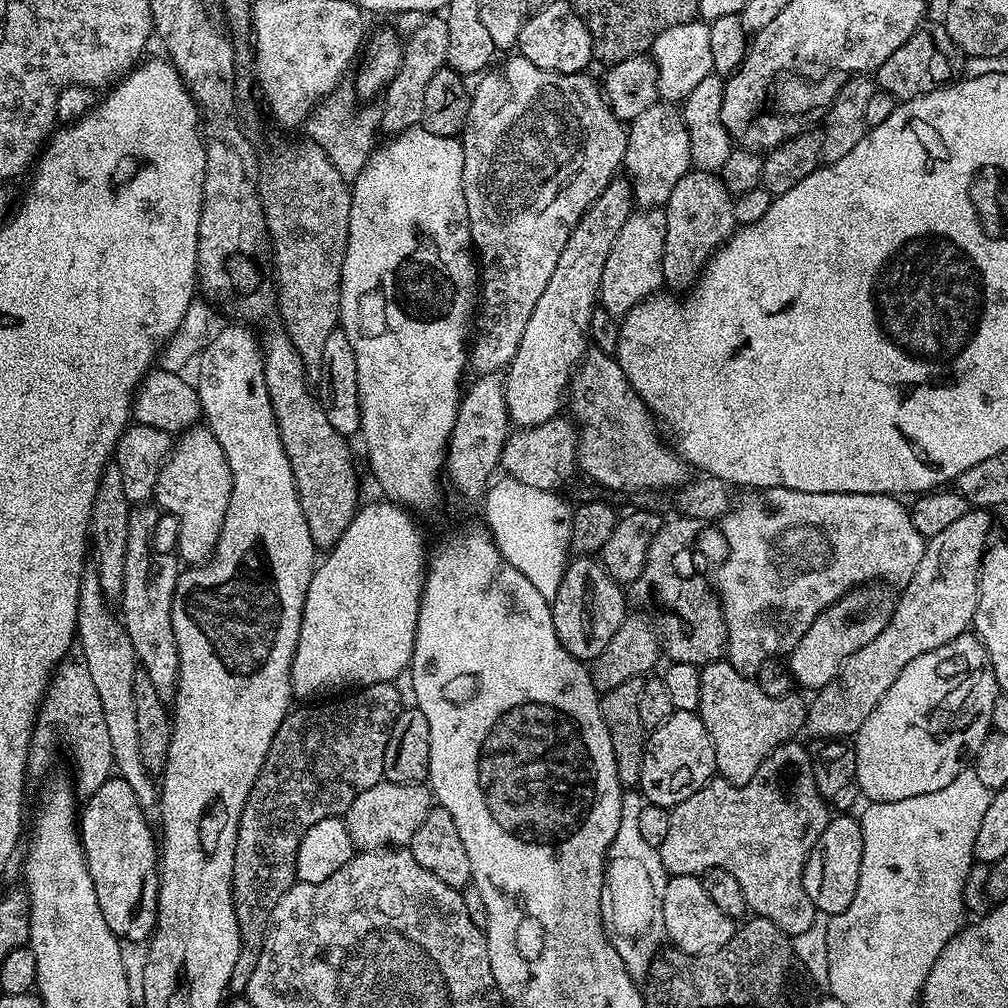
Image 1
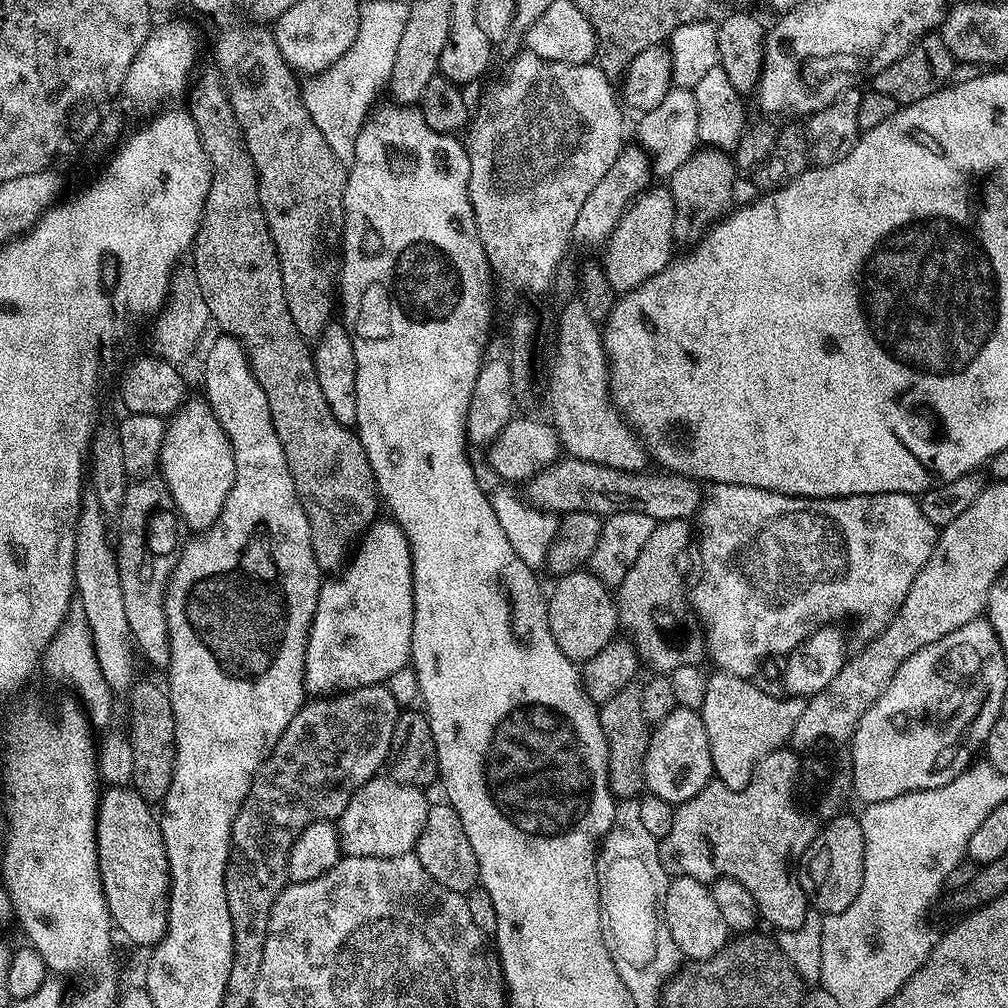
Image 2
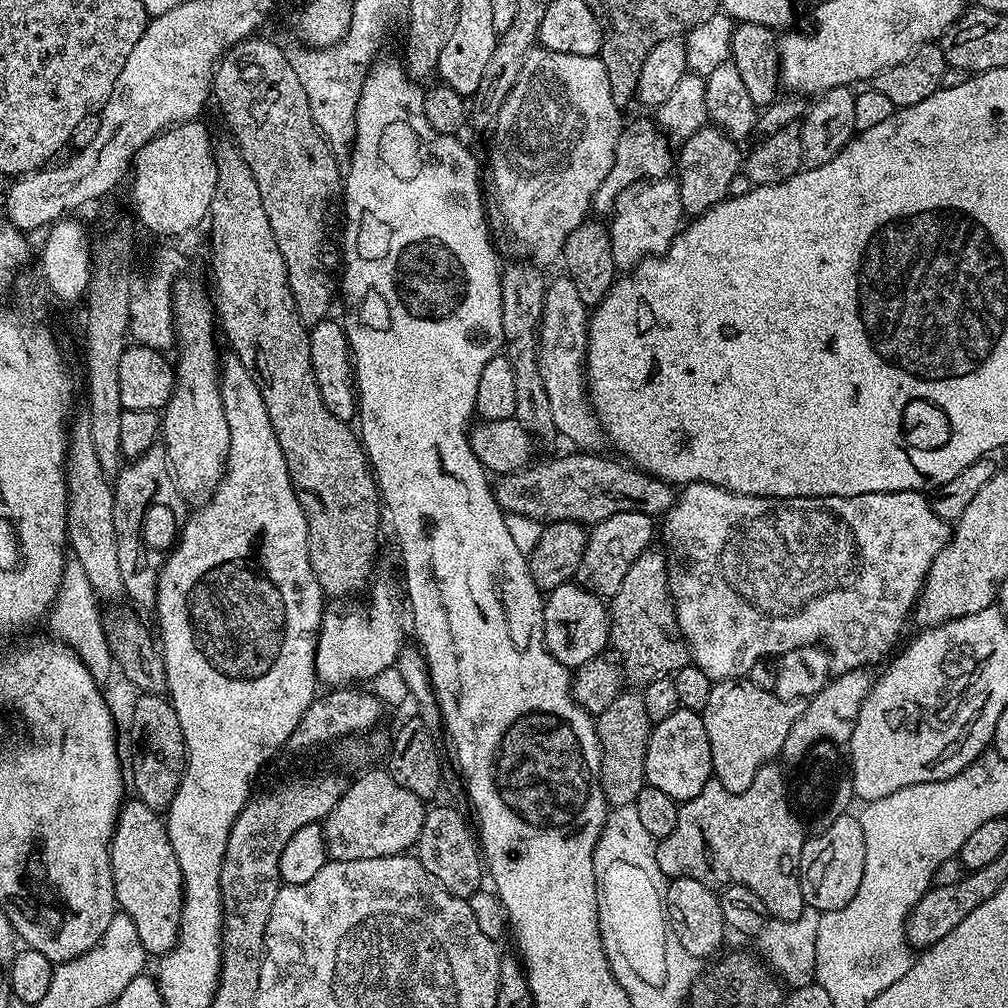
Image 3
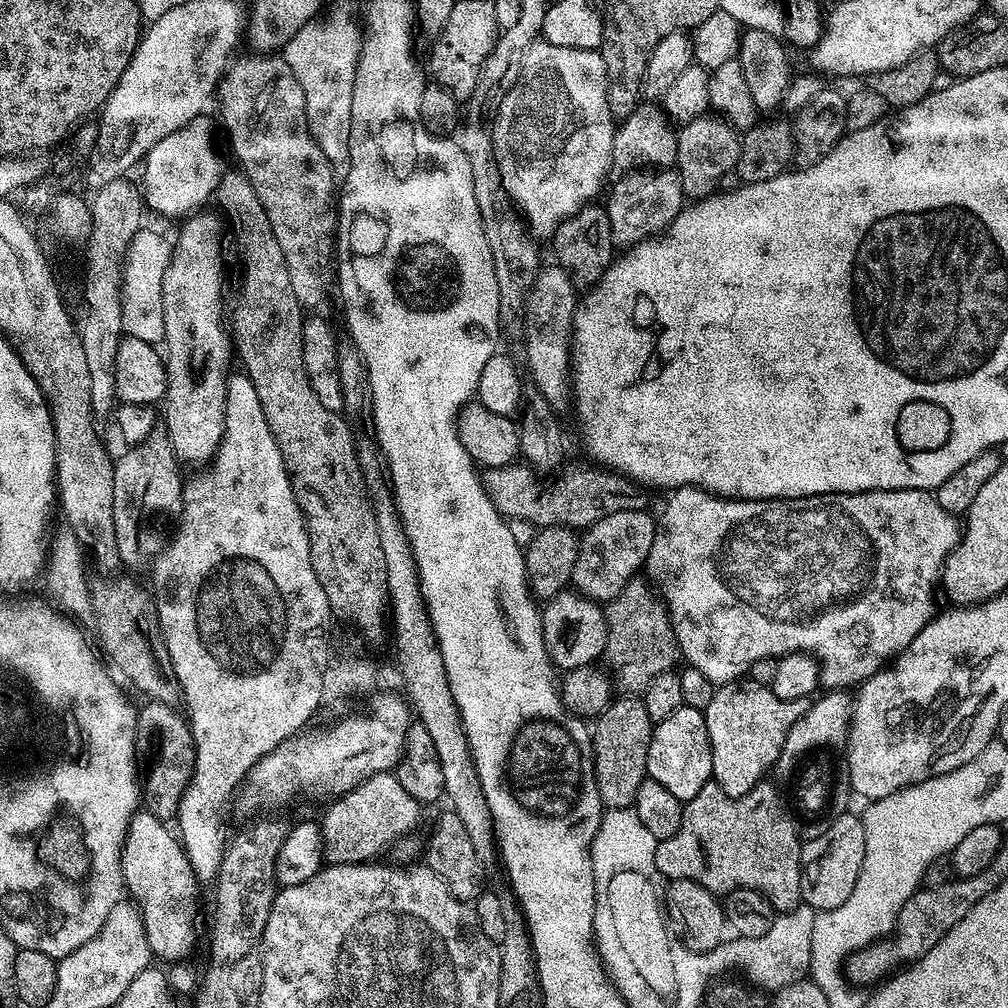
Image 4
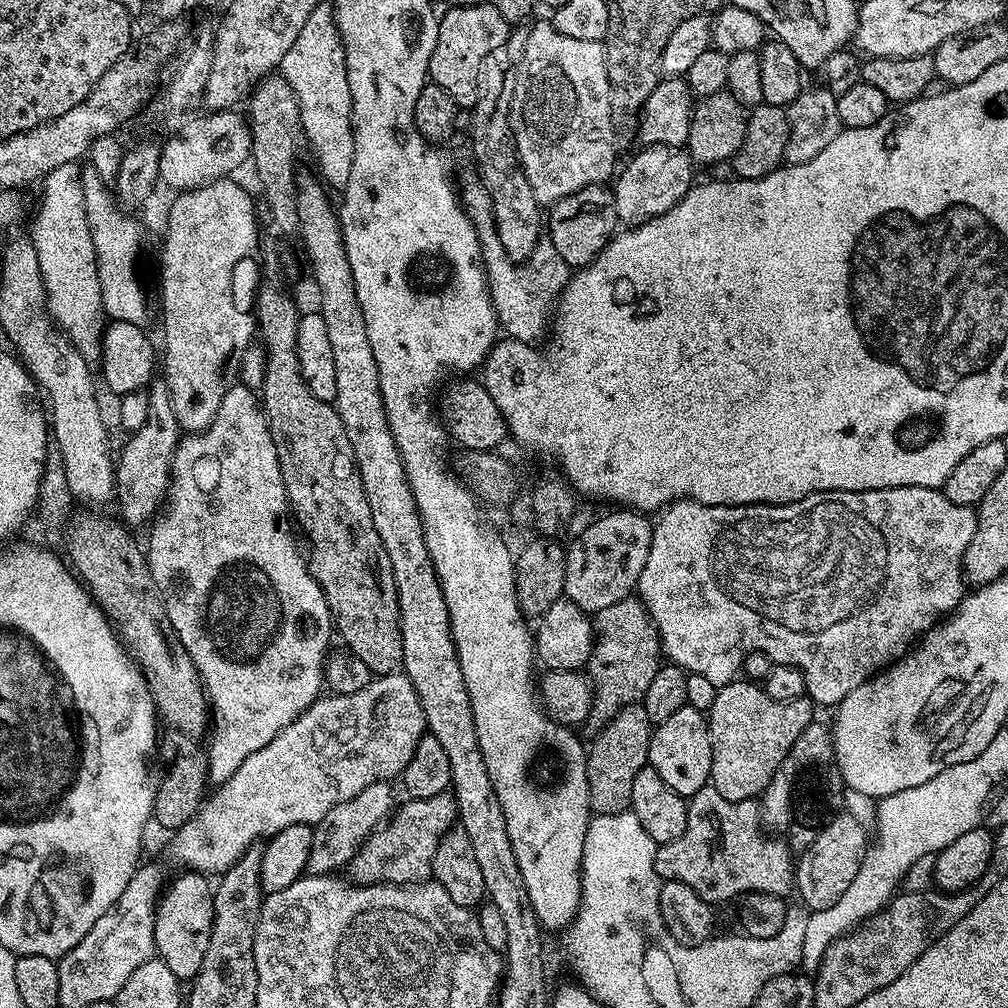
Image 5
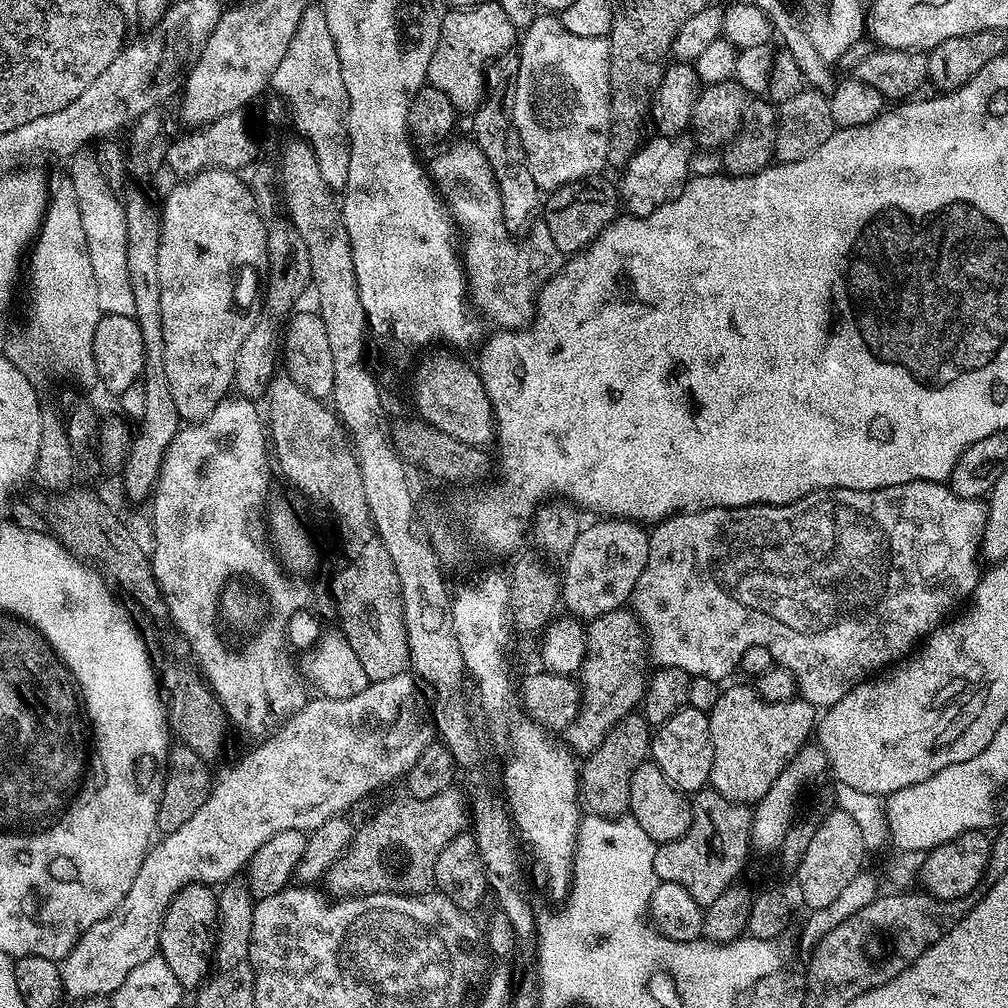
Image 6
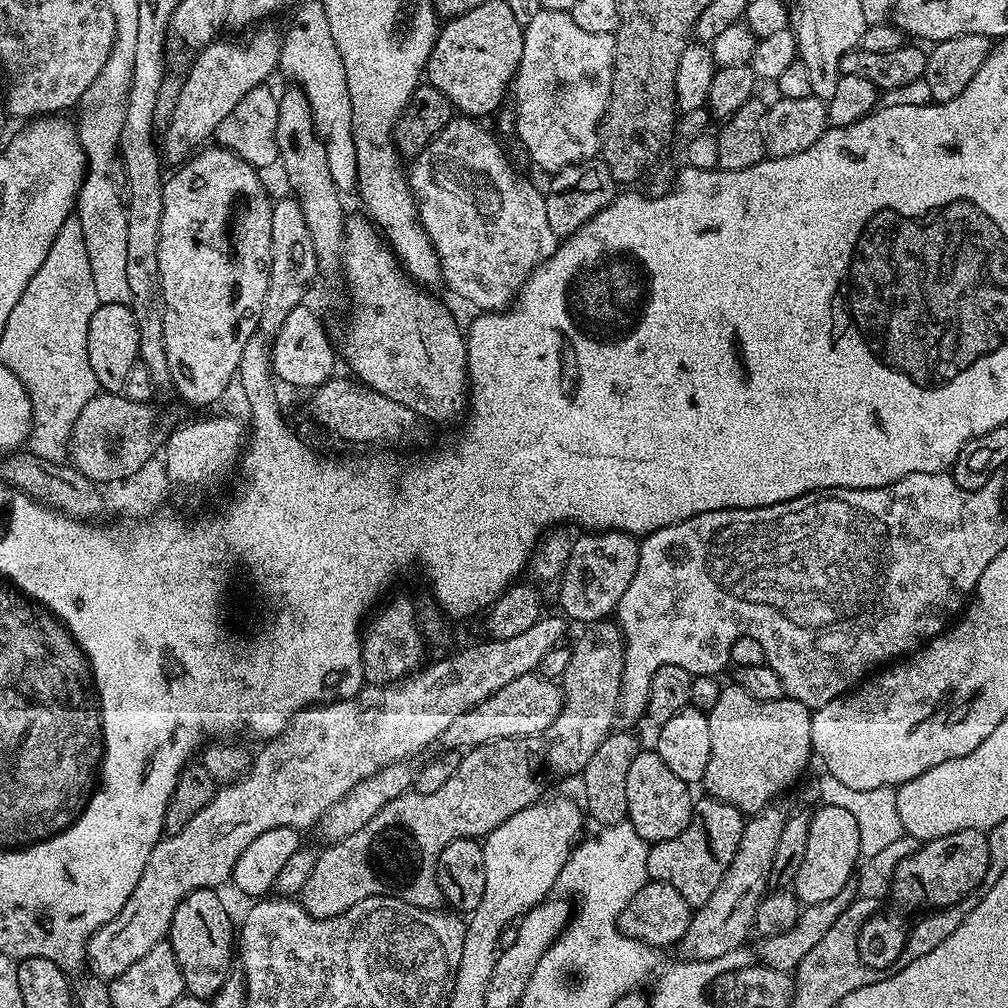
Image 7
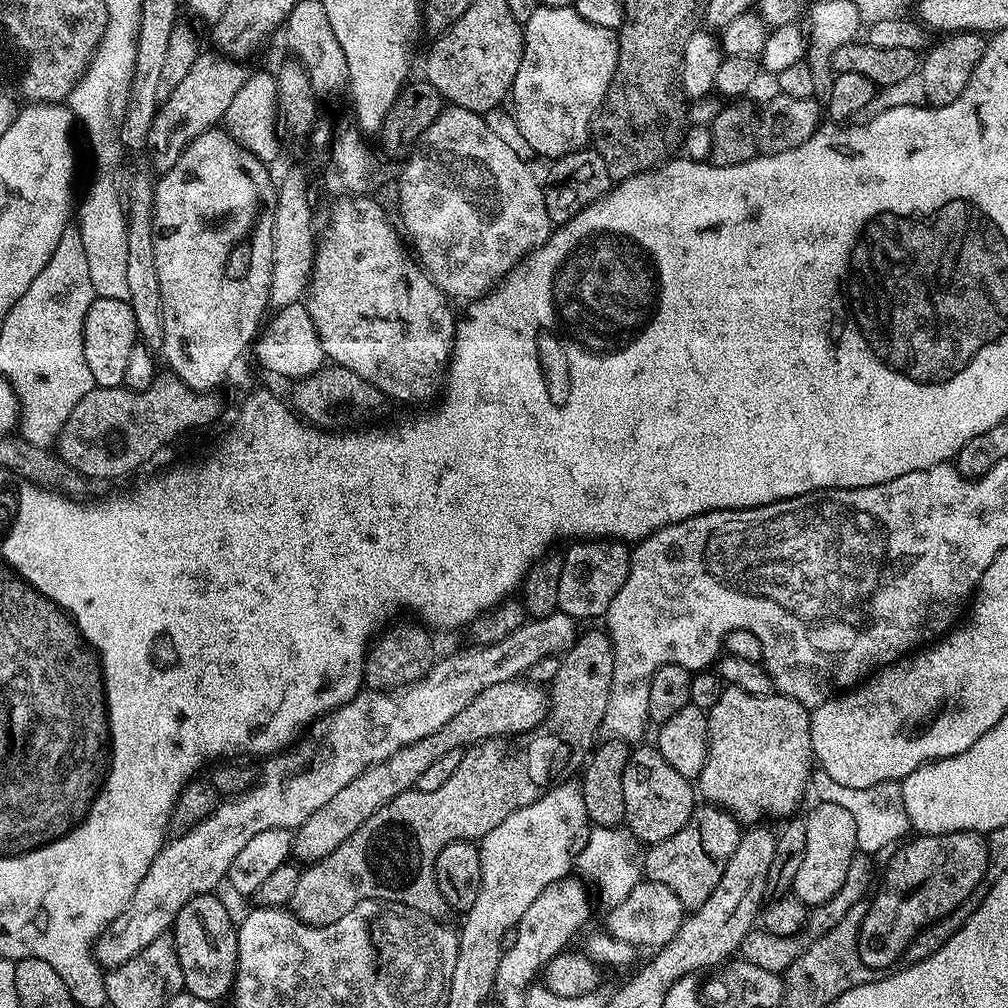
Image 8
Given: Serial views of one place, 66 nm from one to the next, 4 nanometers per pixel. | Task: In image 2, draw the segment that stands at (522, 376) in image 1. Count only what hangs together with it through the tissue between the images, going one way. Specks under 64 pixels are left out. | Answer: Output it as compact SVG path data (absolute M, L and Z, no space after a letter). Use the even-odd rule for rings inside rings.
M626 146L618 154L614 166L610 166L610 170L606 170L602 182L598 182L598 186L594 186L594 190L590 190L590 198L586 198L585 204L582 205L582 211L574 222L572 244L576 246L581 244L584 248L598 247L597 249L607 245L618 222L622 222L628 207L641 192L653 183L653 180L652 162L648 159L648 153L639 146L633 146L633 148Z

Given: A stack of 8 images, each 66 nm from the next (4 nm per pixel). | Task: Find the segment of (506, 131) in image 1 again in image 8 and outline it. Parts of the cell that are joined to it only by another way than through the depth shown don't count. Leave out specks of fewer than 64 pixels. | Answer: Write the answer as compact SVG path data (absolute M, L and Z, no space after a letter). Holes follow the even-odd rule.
M538 7L522 27L522 62L510 93L518 130L537 157L555 158L577 152L589 143L591 122L614 78L620 45L617 33L586 22L575 7Z

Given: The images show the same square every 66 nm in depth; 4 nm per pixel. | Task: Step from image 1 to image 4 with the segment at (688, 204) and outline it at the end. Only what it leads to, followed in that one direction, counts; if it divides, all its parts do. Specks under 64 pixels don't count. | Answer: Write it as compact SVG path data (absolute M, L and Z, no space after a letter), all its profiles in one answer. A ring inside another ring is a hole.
M720 114L699 116L677 131L678 150L675 167L679 171L685 197L703 198L717 191L716 183L736 167L741 139L741 133Z

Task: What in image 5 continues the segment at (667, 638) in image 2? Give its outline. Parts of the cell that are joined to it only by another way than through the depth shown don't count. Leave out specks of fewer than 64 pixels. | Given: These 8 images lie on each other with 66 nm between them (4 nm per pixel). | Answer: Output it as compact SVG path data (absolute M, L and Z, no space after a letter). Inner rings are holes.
M635 595L627 596L614 606L595 613L594 643L586 665L586 675L592 682L592 709L587 727L599 730L616 717L621 708L643 701L654 674L662 667L660 635L650 618L648 608Z

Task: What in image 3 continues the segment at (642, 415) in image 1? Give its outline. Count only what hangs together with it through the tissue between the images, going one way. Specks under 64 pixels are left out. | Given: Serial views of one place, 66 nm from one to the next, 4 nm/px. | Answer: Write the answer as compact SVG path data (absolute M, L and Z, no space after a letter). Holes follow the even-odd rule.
M560 274L556 281L544 289L544 305L538 333L538 370L542 374L542 386L546 386L546 395L550 398L550 414L554 414L554 426L561 437L565 436L570 443L580 450L596 450L602 444L602 429L596 421L596 413L588 403L586 391L586 357L588 354L588 317L589 309L578 298L578 289L567 275Z

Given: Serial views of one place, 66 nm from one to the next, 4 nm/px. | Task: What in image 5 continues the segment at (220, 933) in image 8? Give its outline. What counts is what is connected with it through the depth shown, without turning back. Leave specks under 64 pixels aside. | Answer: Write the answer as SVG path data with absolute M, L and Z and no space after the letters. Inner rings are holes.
M187 871L168 890L156 905L156 921L154 922L154 942L156 956L174 970L174 974L182 982L191 982L202 970L202 962L206 958L206 946L210 946L210 934L214 926L214 891L207 875Z

